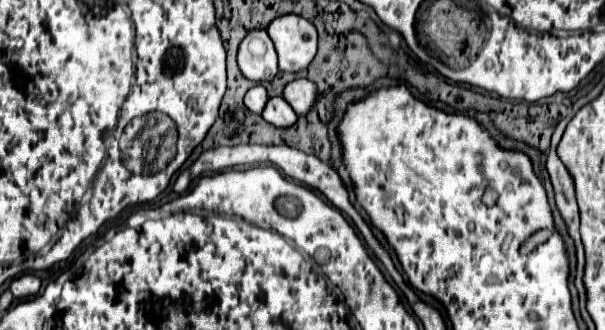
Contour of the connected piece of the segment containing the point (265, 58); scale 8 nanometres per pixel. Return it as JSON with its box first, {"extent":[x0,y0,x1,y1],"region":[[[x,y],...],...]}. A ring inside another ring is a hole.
{"extent":[238,29,278,83],"region":[[[264,29],[248,31],[238,49],[238,67],[254,83],[272,81],[278,73],[274,43]]]}

